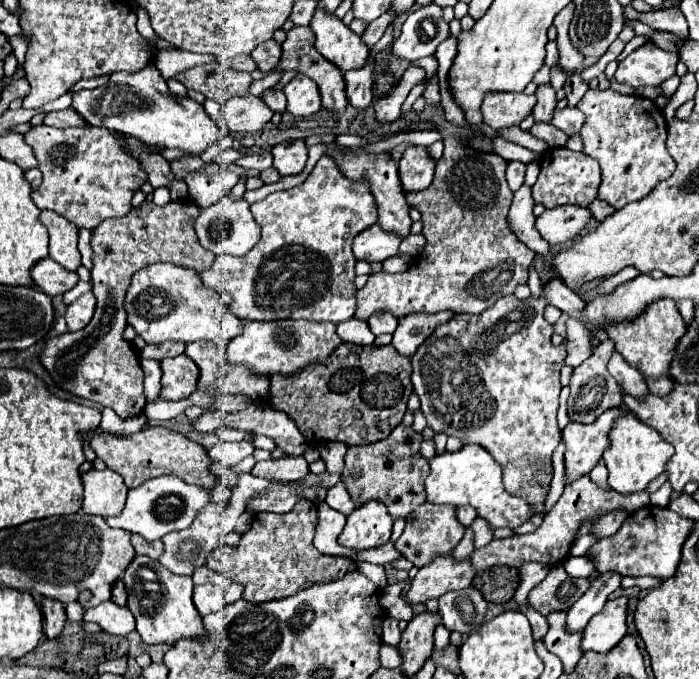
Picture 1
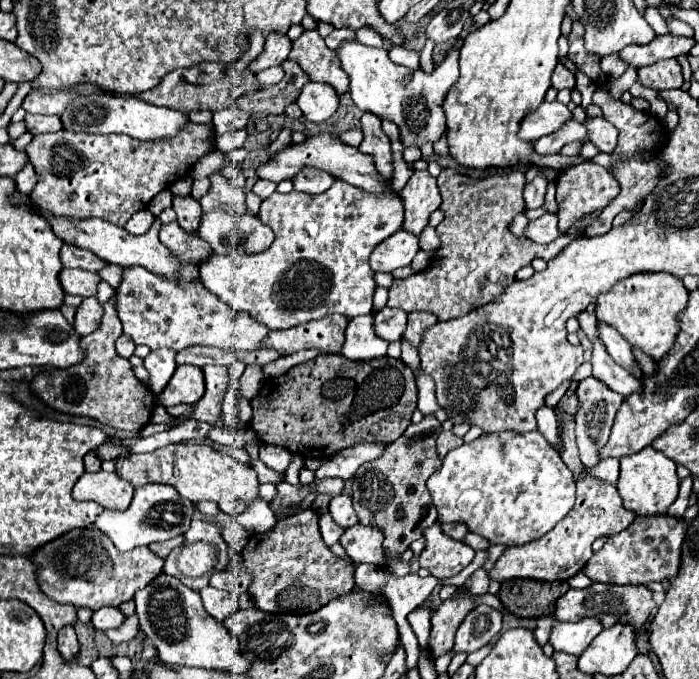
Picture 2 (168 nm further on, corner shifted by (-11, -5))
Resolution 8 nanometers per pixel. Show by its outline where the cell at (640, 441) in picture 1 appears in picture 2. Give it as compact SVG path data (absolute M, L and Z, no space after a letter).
M647 446L631 456L621 458L621 474L617 480L617 490L623 498L623 506L637 516L657 516L667 514L667 508L675 502L679 490L679 478L675 474L675 462L661 452Z

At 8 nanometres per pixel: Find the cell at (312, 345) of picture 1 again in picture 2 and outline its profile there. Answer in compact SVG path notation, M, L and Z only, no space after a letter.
M331 314L315 322L305 322L289 330L269 332L265 346L275 348L283 354L293 354L307 348L317 348L321 352L339 352L343 346L343 330L347 328L347 316Z

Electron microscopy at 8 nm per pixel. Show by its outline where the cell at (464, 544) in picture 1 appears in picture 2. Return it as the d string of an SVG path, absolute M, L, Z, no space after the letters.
M477 570L471 578L469 578L469 592L473 592L475 596L487 594L489 588L489 576L485 570Z

